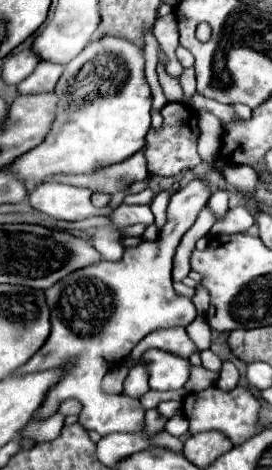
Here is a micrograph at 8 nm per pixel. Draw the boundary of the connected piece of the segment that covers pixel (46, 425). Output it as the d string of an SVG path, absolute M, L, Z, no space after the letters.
M57 412L57 414L49 416L49 418L45 418L45 420L39 422L39 424L27 426L23 434L25 434L25 436L33 436L33 438L39 440L39 442L53 440L53 438L59 436L59 432L61 432L61 428L63 428L63 418L65 418L65 416L63 416L61 412Z

